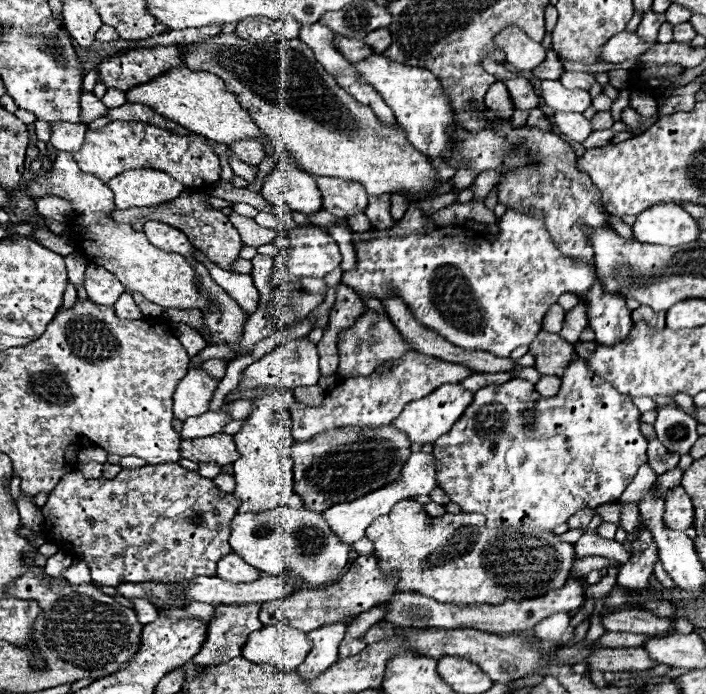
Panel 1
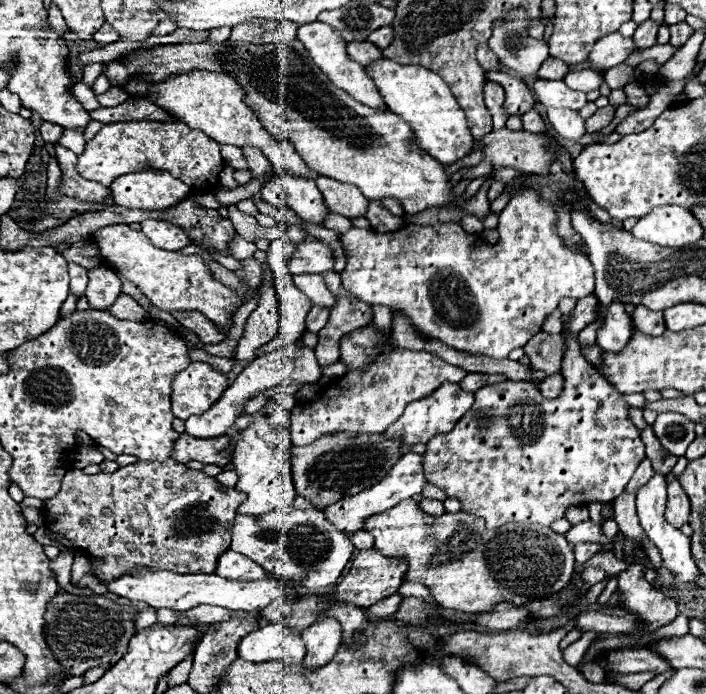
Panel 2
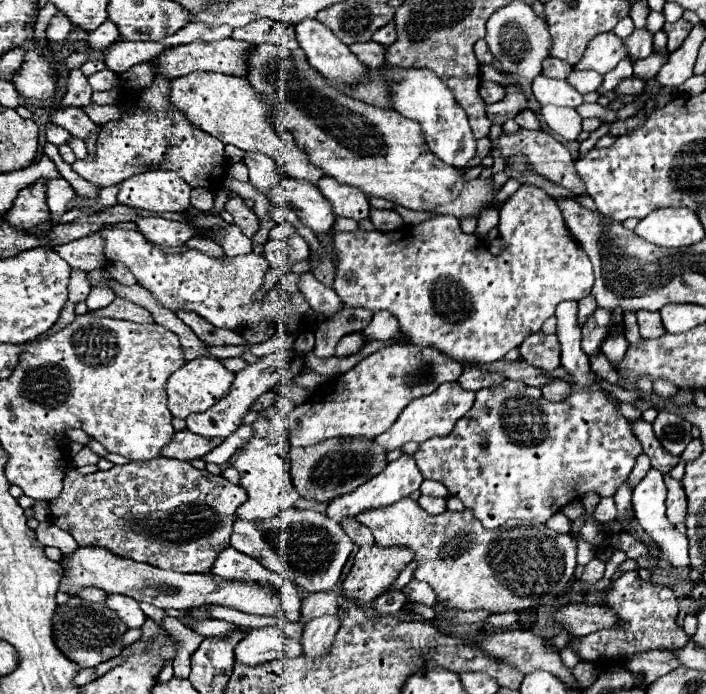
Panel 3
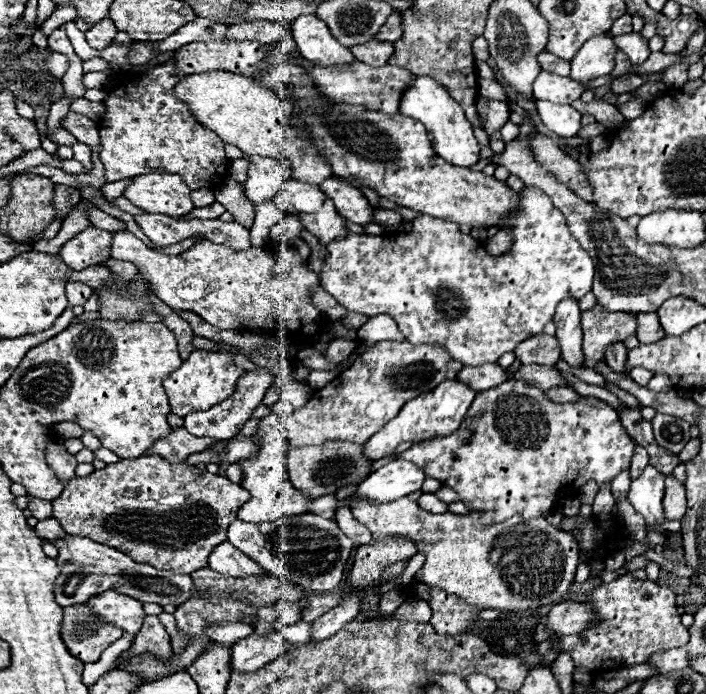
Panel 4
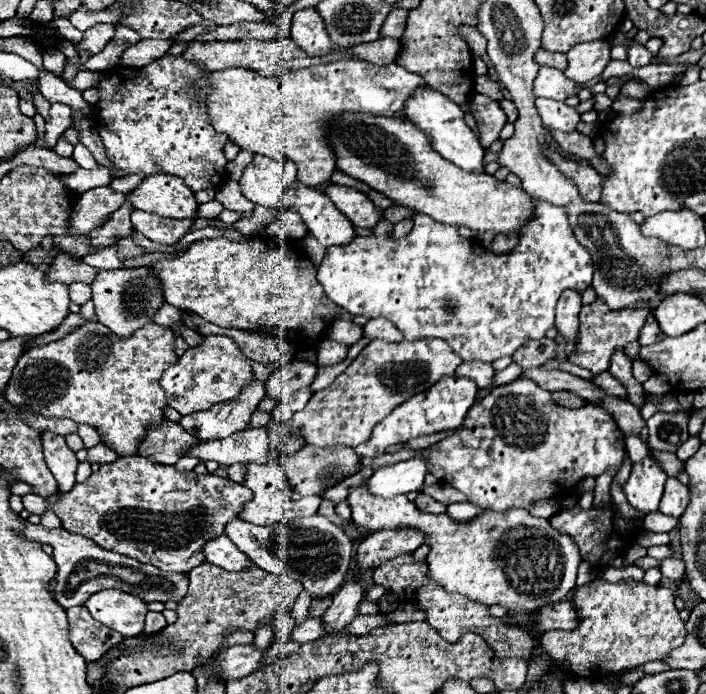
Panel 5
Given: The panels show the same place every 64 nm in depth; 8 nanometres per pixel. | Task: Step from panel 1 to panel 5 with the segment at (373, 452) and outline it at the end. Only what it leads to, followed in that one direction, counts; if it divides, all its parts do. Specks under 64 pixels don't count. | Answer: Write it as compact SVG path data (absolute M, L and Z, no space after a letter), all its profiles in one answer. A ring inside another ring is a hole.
M302 446L296 454L286 454L282 458L282 468L288 476L292 490L300 492L302 496L322 496L326 490L360 470L360 456L354 454L354 448L348 446L330 446L328 450L320 450L316 446Z

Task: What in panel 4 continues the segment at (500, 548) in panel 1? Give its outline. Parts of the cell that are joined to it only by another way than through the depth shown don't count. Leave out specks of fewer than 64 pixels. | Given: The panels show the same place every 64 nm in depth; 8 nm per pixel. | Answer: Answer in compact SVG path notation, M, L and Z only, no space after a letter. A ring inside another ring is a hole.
M408 496L388 504L356 502L352 514L360 524L372 530L374 538L412 538L426 556L416 578L480 610L494 608L516 612L556 604L574 582L574 572L580 562L574 536L552 528L544 518L522 520L522 516L514 516L502 524L482 526L476 512L430 514Z

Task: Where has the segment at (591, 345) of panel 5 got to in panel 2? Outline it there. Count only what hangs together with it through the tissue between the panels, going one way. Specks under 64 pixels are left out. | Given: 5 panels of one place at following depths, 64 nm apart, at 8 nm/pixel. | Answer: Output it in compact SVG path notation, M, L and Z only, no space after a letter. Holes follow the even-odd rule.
M592 322L588 324L580 334L578 334L578 340L580 344L584 346L590 346L590 344L596 344L596 328L598 328L598 322Z

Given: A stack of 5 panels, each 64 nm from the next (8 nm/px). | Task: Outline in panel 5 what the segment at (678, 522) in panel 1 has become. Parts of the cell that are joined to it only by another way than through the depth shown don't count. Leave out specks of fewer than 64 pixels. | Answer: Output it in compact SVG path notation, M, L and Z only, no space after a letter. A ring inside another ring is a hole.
M668 478L664 496L660 500L660 512L666 516L680 518L688 506L688 500L690 500L688 488L682 482L678 482L678 478Z

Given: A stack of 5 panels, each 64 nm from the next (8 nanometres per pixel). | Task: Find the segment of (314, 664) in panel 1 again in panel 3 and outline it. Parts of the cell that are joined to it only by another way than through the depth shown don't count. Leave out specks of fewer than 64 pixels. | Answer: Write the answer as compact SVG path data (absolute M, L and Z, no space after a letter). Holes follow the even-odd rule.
M334 614L310 620L304 626L304 634L302 634L302 640L300 640L302 646L306 644L304 646L304 656L312 658L312 660L322 658L322 654L326 650L330 650L338 628L340 628L340 620Z

